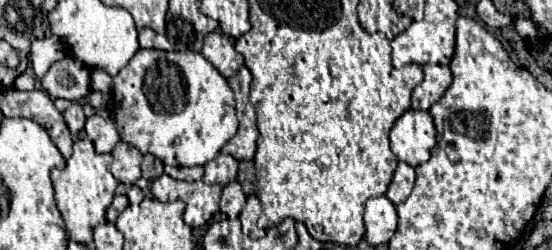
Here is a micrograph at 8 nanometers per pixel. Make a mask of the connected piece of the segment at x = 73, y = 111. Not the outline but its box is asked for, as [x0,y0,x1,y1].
[62,102,86,138]

